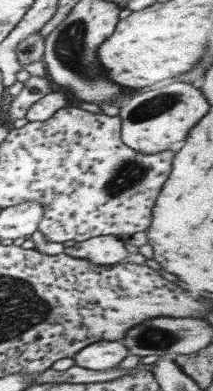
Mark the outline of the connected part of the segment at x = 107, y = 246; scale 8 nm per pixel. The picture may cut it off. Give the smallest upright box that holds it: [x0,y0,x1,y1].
[62,235,128,265]

